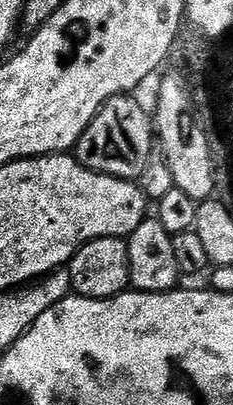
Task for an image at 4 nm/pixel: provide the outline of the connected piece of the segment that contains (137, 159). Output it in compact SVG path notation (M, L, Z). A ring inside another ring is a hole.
M120 94L107 104L91 120L87 132L77 142L75 157L89 170L106 174L112 178L140 179L145 173L149 158L155 153L155 122L129 94Z

